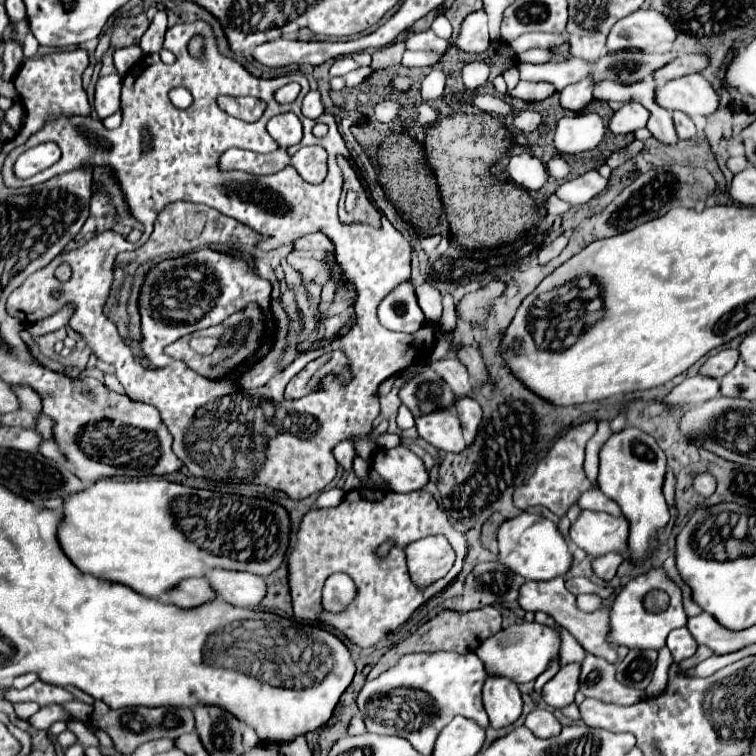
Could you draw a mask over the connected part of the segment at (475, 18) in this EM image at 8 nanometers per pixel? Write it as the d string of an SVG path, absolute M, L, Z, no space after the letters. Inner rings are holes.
M477 10L469 14L461 26L461 36L455 42L455 46L463 52L485 52L490 46L489 32L487 32L487 14L485 10Z

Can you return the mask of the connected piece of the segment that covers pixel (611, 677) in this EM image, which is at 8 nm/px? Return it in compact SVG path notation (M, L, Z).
M587 652L581 666L583 670L581 670L579 690L587 698L597 698L603 702L613 702L613 704L633 704L647 696L645 690L617 684L615 664L609 664L607 660L599 656L593 656Z

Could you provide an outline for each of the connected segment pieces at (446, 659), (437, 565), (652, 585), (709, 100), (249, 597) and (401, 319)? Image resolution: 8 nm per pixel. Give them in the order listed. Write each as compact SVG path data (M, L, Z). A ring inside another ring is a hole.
M473 652L409 654L403 656L397 666L367 682L359 692L357 704L365 720L367 732L401 736L409 740L417 752L431 754L437 734L457 714L477 722L481 728L489 726L489 716L481 702L481 688L485 676L485 664Z
M443 535L426 537L405 548L409 556L409 574L417 588L429 588L433 582L441 580L453 566L453 548Z
M655 568L649 570L637 578L633 578L615 598L615 604L611 608L611 632L609 632L609 640L617 646L627 646L627 648L653 648L659 650L665 646L665 638L671 630L681 628L687 624L687 614L683 610L683 600L681 600L681 588L669 580L669 576L665 574L663 568ZM651 590L663 590L669 594L669 608L653 614L647 612L643 606L643 598L647 596L647 592Z
M689 74L657 88L657 102L667 110L681 110L691 118L711 116L719 108L719 94L701 74Z
M213 570L213 572L209 572L207 578L213 584L217 598L221 598L233 606L257 608L267 594L267 580L257 574Z
M409 282L397 286L381 304L379 320L385 328L405 334L415 334L425 326L425 316L417 308L417 298L413 296L413 286Z

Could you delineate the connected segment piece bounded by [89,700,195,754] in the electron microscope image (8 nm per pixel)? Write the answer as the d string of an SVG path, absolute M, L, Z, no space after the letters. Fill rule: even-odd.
M97 700L93 704L93 712L89 718L99 730L105 730L113 742L115 748L121 754L133 754L137 746L157 740L157 738L179 738L181 734L195 730L195 718L191 708L177 708L177 706L159 706L159 708L145 708L145 706L127 706L113 710L105 702Z

